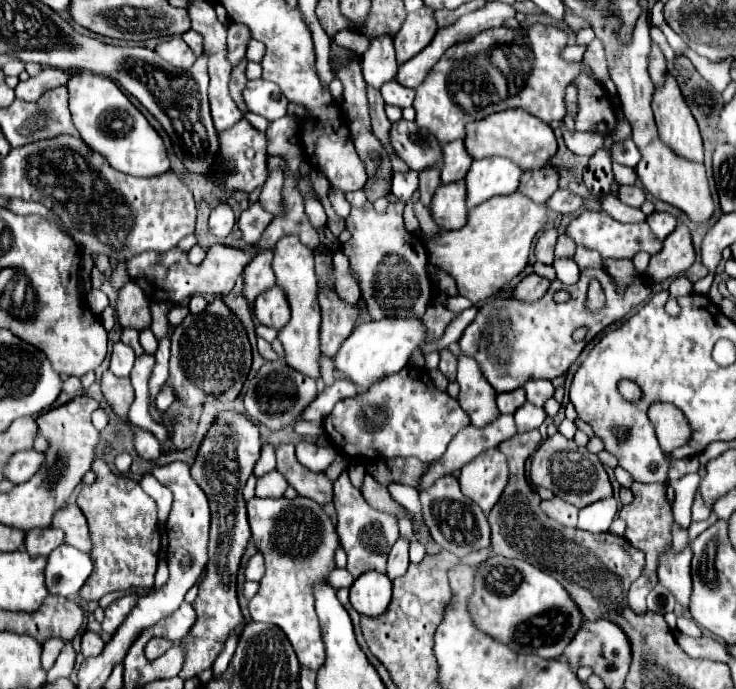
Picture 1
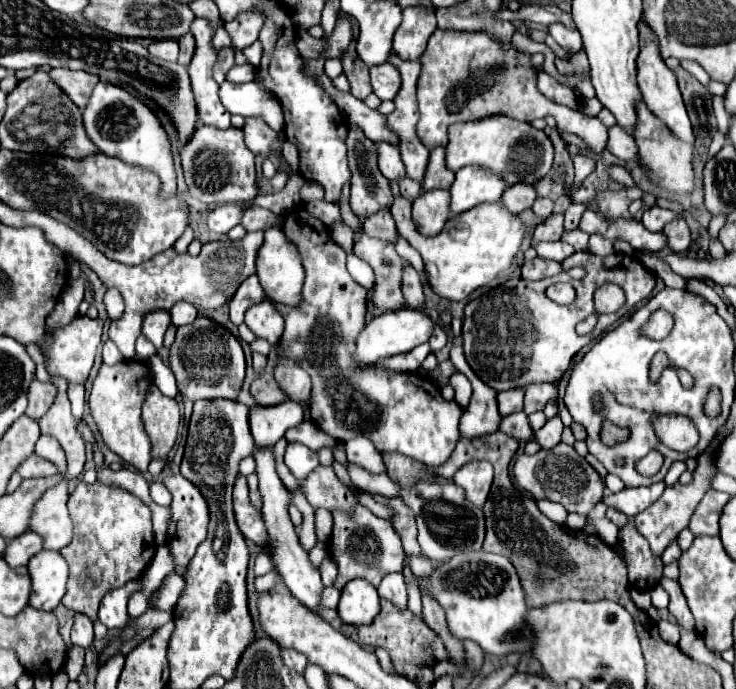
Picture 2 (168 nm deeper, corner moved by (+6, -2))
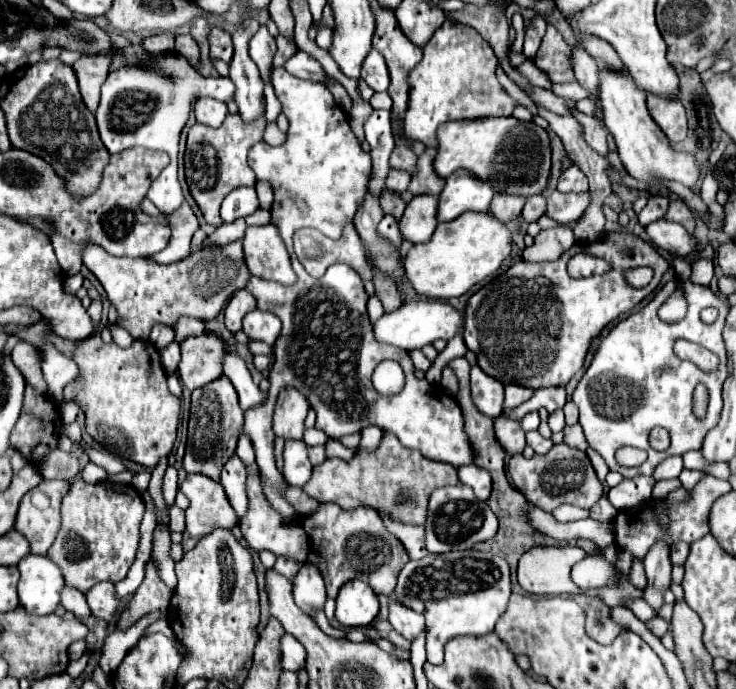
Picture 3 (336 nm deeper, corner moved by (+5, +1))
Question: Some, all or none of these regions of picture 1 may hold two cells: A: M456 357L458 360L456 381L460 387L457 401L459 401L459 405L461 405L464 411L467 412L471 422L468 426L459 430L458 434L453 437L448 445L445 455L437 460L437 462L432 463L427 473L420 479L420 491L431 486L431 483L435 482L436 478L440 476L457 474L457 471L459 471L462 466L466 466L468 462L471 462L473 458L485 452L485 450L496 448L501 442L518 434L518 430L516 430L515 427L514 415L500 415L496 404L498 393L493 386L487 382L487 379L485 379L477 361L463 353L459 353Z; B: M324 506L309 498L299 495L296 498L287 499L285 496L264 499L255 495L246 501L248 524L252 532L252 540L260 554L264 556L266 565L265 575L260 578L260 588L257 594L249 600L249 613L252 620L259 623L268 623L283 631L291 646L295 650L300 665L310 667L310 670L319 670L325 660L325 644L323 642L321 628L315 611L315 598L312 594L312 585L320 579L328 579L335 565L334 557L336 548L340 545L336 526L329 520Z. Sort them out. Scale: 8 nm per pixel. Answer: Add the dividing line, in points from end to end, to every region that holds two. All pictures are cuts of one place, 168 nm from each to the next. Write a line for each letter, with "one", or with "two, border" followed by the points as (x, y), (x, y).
A: two, border (499, 416), (484, 426), (470, 424)
B: one

